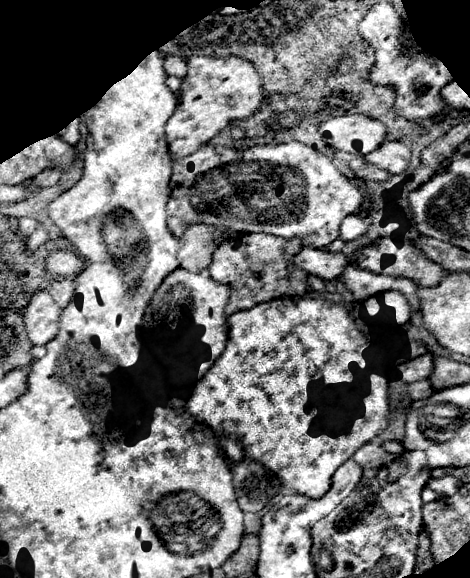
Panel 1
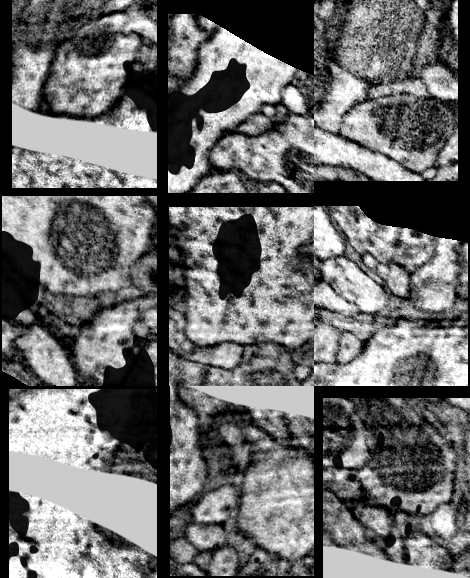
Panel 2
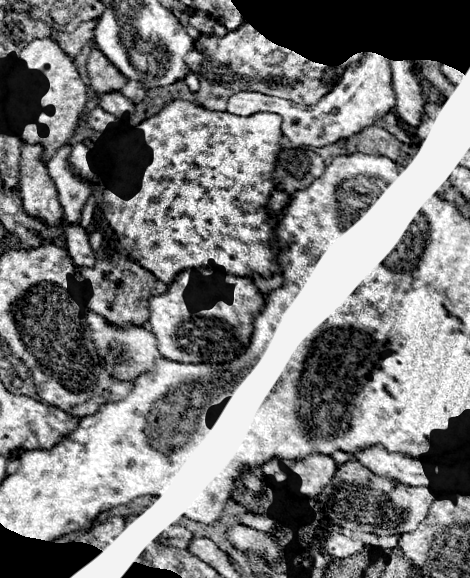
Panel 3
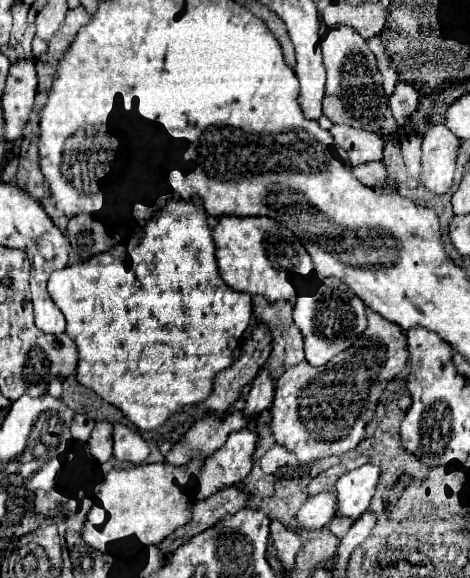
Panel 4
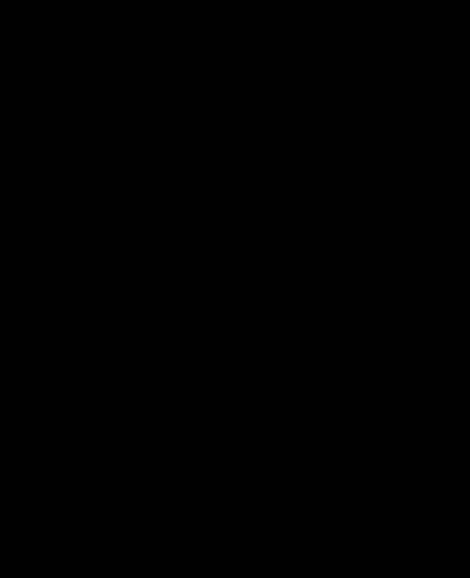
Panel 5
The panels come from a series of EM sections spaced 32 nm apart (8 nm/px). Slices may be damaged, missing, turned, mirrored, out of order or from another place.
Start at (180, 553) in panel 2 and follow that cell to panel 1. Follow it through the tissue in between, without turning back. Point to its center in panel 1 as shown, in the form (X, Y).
(420, 390)

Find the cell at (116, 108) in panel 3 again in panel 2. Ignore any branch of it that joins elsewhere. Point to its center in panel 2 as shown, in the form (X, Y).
(209, 537)

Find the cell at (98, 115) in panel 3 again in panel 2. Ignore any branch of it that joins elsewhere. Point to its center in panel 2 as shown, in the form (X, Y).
(216, 506)

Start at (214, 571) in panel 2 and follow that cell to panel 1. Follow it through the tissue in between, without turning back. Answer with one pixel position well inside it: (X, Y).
(449, 372)

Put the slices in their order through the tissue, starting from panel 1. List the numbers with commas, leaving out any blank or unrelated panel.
1, 3, 4, 2

